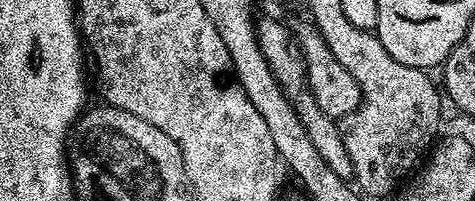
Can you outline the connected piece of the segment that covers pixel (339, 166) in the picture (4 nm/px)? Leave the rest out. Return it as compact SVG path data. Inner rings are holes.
M260 19L255 26L257 42L261 46L261 54L265 54L265 62L269 64L269 70L277 78L281 90L289 98L293 110L297 110L297 118L301 118L301 126L305 126L305 134L309 134L309 142L313 142L317 154L321 154L321 159L327 163L329 170L337 174L337 178L350 181L355 175L353 162L345 151L345 142L339 133L339 124L317 106L313 94L307 89L307 76L303 70L303 60L299 54L299 49L293 43L293 36L287 33L287 28L279 20Z

